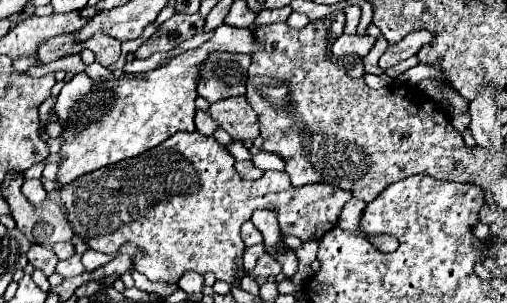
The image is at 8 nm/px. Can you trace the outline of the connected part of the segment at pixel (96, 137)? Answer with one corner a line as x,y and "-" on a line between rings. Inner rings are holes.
220,25
220,27
214,29
214,35
204,45
200,45
198,49
184,51
182,55
176,55
166,67
158,67
154,71
138,73
138,75
128,73
122,79
110,79
110,81
104,81
100,85
94,85
94,81
86,73
74,75
62,87
58,101
56,101
56,107
54,107
56,115
66,125
66,131
62,135
66,139
66,143
60,149
60,155
64,155
66,161
60,163
60,167
58,167
56,185
60,187
60,185
66,185
66,183
72,183
76,177
80,177
84,173
90,173
90,171
96,171
100,167
118,163
122,159
136,157
136,155
160,145
162,141
166,141
168,137
172,137
178,131
190,131
190,133
196,131
196,127
194,127
194,115
196,115
194,101
198,97
196,87
198,87
198,81
200,81
200,65
206,63
208,55
210,53
222,53
222,51
252,55
252,53
262,51
262,49
264,49
264,43
256,39
252,29
236,29
236,27
230,27
230,25

